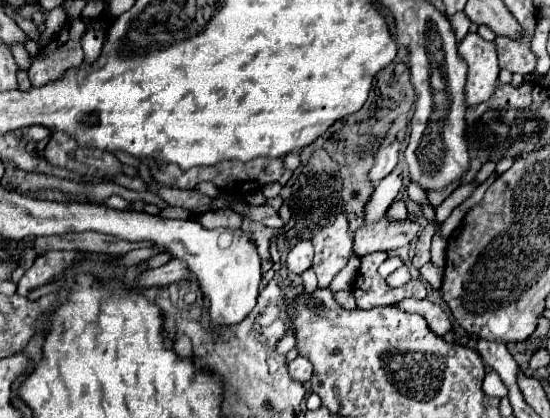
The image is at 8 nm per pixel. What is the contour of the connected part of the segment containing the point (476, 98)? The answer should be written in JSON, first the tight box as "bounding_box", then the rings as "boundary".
{"bounding_box":[460,33,498,105],"boundary":[[[468,33],[460,43],[460,55],[468,63],[466,103],[478,105],[494,95],[498,85],[498,51],[492,41],[482,39],[478,33]]]}

